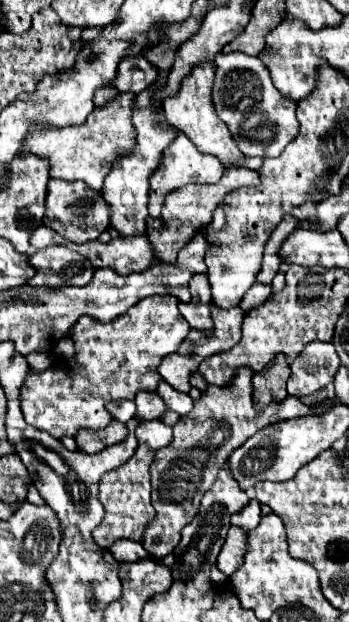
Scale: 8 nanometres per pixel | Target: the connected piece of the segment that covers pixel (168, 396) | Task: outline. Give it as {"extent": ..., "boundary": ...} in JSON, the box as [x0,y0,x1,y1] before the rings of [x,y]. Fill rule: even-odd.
{"extent":[158,380,192,416],"boundary":[[[164,380],[160,382],[158,386],[160,390],[160,396],[164,396],[166,400],[166,406],[174,412],[180,412],[182,416],[186,416],[190,410],[192,410],[192,398],[188,394],[180,394],[176,390],[172,390],[172,386],[168,386]]]}

